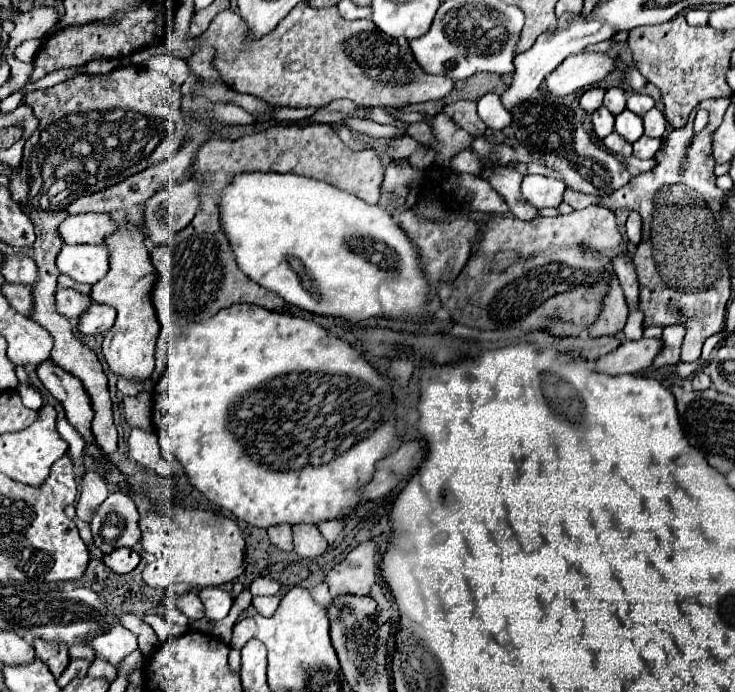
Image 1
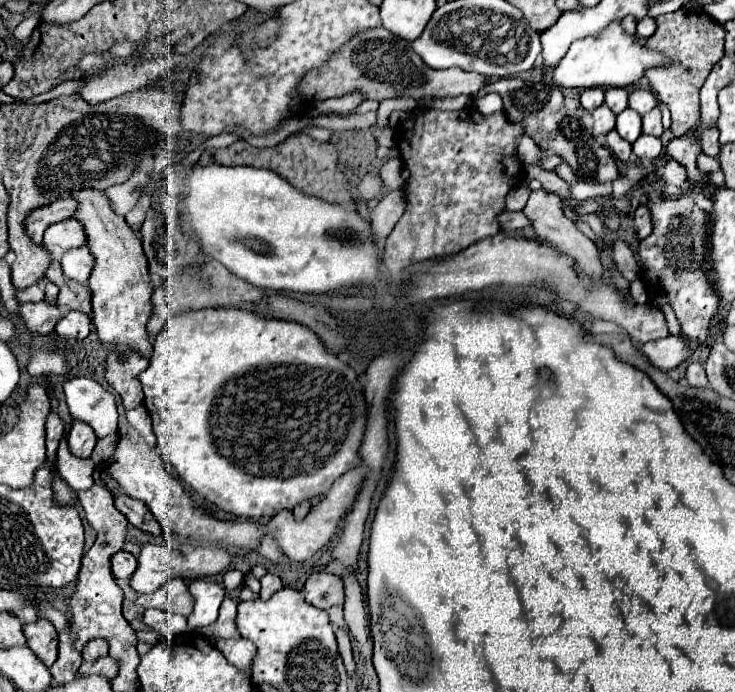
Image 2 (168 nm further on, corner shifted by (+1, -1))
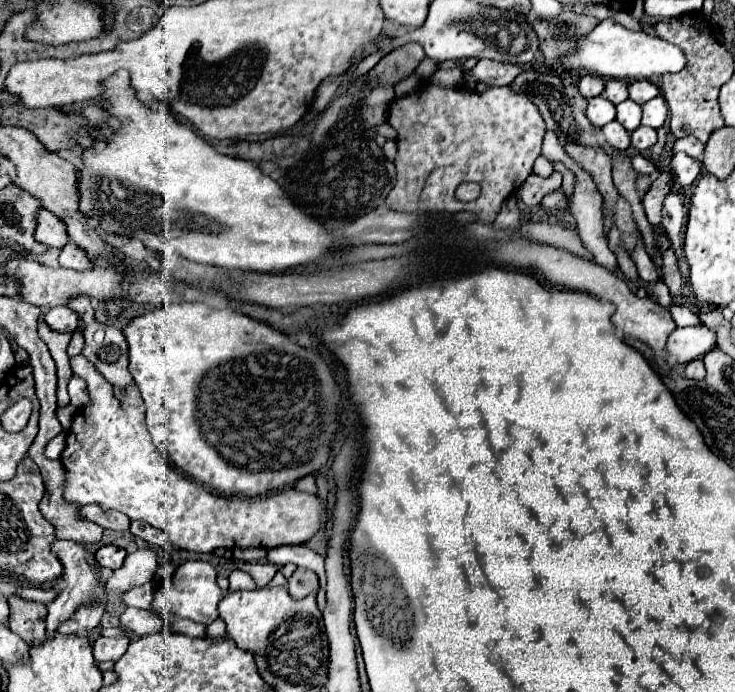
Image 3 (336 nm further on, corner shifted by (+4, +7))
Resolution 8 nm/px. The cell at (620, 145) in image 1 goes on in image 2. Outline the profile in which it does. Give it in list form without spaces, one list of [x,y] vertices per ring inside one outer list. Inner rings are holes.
[[[612,130],[608,136],[606,136],[606,146],[612,150],[612,154],[616,158],[620,158],[622,162],[628,162],[630,158],[630,152],[632,152],[632,144],[626,142],[624,138],[620,138],[620,134],[616,130]]]

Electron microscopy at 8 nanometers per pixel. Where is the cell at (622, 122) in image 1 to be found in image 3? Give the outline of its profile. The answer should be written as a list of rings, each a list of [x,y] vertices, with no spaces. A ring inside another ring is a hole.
[[[625,100],[617,106],[617,122],[627,130],[633,132],[641,124],[641,106],[633,100]]]

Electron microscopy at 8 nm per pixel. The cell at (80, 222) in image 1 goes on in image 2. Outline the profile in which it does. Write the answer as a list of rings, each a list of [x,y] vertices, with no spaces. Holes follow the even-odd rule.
[[[62,220],[46,228],[44,232],[44,246],[48,248],[60,248],[60,250],[70,250],[86,244],[86,234],[84,228],[78,220]]]

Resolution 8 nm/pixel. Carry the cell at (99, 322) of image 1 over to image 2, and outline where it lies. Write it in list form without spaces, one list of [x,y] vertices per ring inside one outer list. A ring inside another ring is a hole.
[[[70,310],[58,324],[56,324],[56,334],[64,338],[76,338],[82,340],[90,332],[90,318],[82,312]]]

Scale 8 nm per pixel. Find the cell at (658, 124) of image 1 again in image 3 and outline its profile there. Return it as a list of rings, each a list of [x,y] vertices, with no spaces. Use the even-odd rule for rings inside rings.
[[[657,96],[643,106],[643,120],[641,120],[643,126],[659,128],[659,126],[663,126],[665,118],[667,118],[667,104],[665,104],[663,96]]]

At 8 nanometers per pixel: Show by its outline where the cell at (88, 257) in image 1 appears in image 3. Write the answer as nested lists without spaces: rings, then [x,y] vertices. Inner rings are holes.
[[[65,244],[61,248],[61,254],[59,254],[59,264],[63,268],[71,268],[71,270],[89,270],[93,268],[87,252],[83,248],[79,248],[77,244]]]

